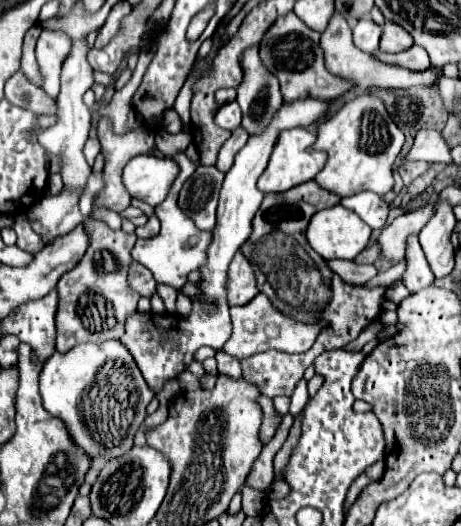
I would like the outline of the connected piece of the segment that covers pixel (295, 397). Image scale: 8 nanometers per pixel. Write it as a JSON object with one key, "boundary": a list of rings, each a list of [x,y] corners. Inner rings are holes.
{"boundary":[[[301,378],[301,380],[297,382],[293,394],[291,394],[291,408],[289,408],[289,412],[291,412],[293,416],[297,416],[297,414],[303,410],[303,406],[307,404],[307,400],[309,400],[309,394],[307,394],[307,380]]]}

